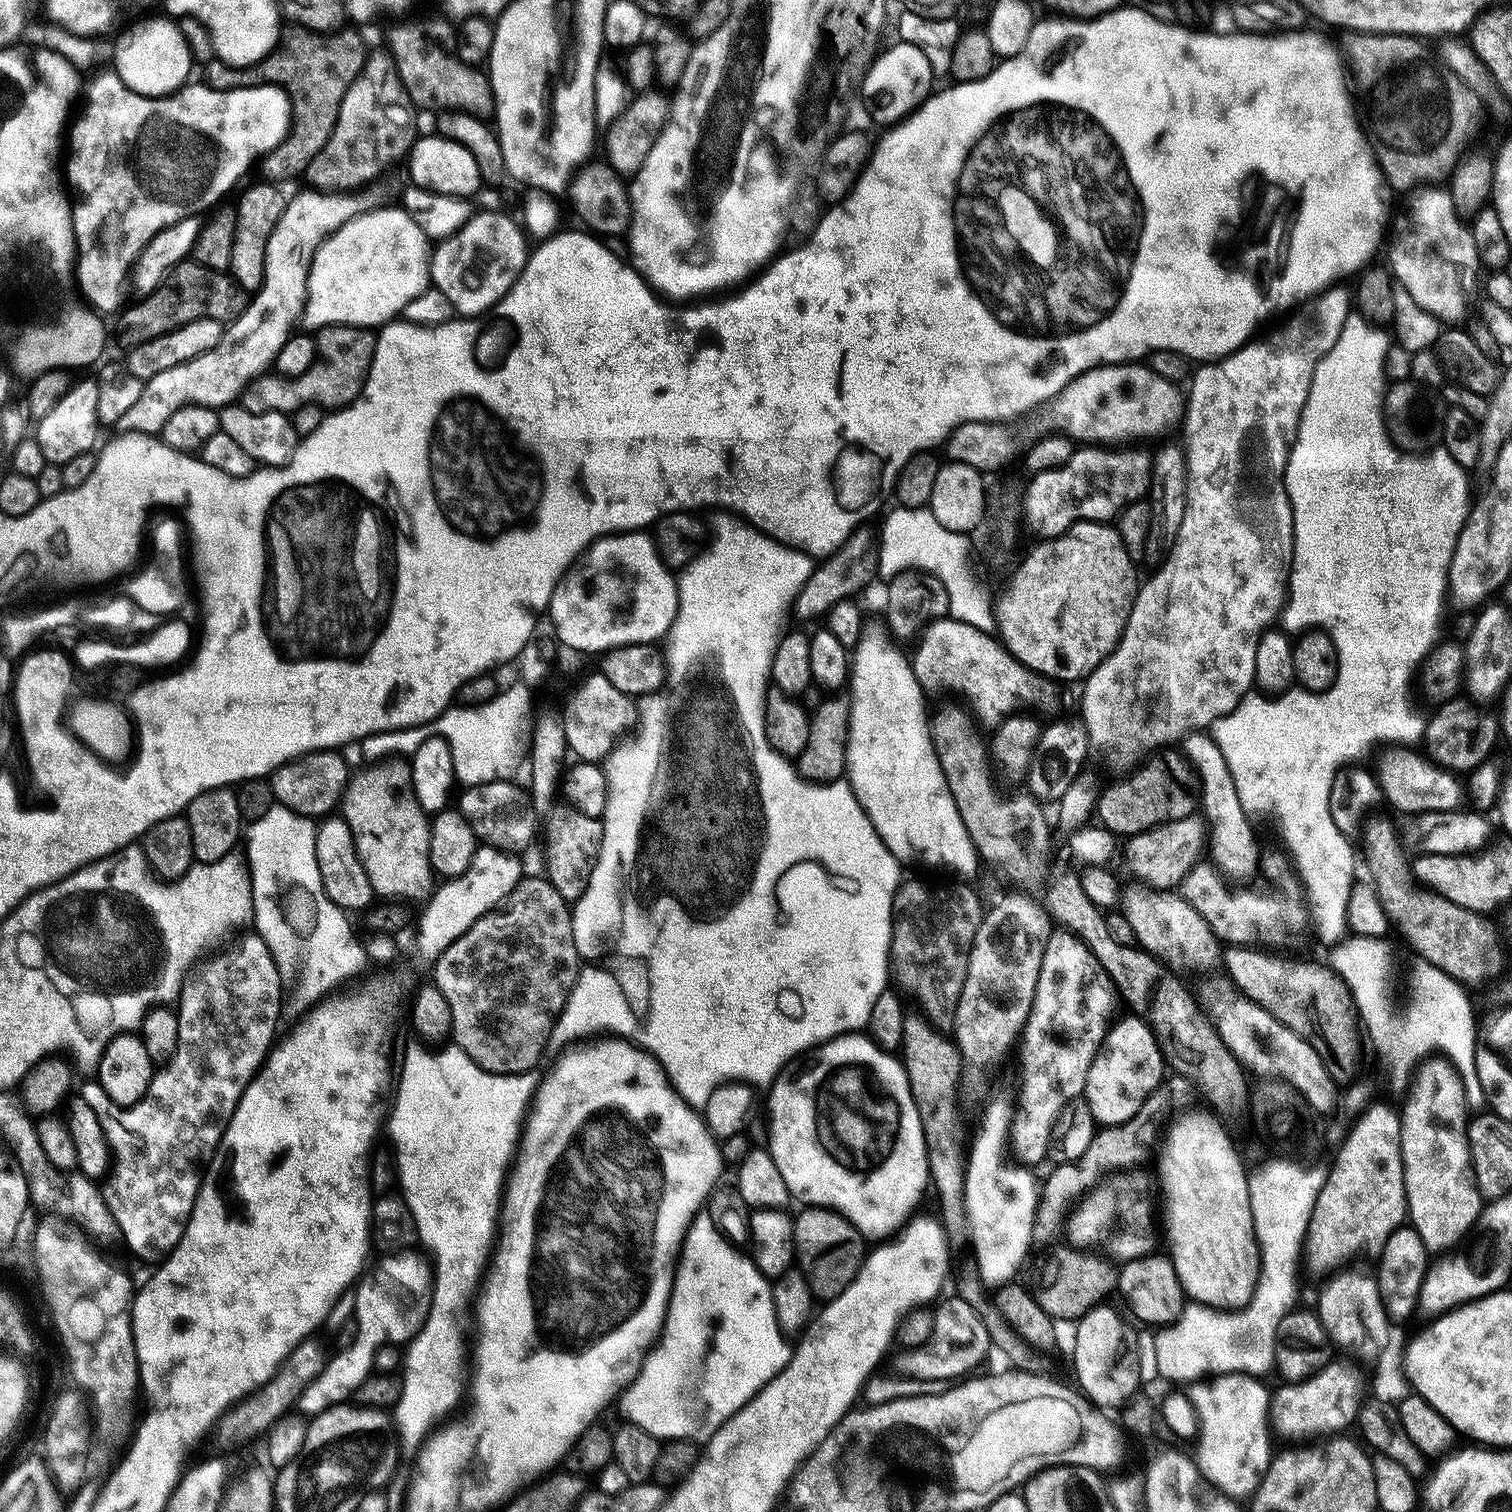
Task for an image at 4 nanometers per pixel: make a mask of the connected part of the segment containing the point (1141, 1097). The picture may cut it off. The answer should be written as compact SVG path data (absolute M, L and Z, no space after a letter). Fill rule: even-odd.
M1128 1014L1125 1020L1111 1025L1096 1051L1090 1074L1086 1074L1083 1099L1090 1106L1097 1125L1124 1124L1134 1117L1146 1098L1166 1076L1164 1056L1150 1025L1137 1015Z

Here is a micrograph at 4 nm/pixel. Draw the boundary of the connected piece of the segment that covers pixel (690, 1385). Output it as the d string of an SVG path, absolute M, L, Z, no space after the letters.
M707 1214L691 1217L684 1246L676 1262L676 1277L664 1326L648 1352L640 1373L620 1393L618 1405L629 1425L641 1428L661 1442L708 1442L792 1361L793 1345L778 1326L769 1277L756 1269L756 1261L729 1244L719 1226Z

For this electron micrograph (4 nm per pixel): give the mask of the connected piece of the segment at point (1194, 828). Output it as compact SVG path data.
M1193 814L1129 836L1125 844L1128 845L1124 848L1124 864L1130 875L1137 876L1149 889L1172 890L1201 857L1200 850L1206 846L1206 824L1199 815Z

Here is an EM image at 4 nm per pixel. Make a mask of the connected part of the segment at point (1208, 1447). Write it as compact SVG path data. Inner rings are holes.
M1228 1372L1211 1383L1193 1383L1186 1392L1200 1419L1200 1450L1194 1454L1200 1475L1215 1491L1229 1498L1251 1497L1274 1455L1270 1388L1268 1392L1264 1383L1263 1379L1242 1372Z

